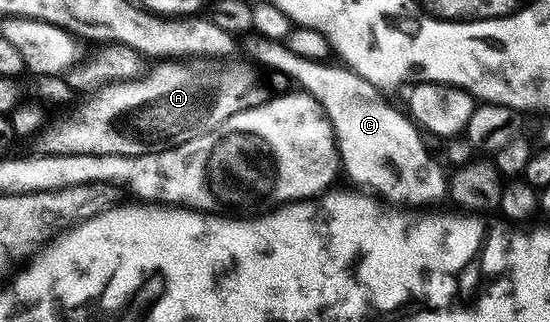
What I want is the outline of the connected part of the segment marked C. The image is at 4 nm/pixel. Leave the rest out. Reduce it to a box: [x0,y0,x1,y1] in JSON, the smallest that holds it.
[239,32,447,208]

